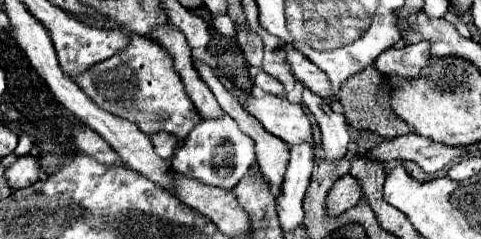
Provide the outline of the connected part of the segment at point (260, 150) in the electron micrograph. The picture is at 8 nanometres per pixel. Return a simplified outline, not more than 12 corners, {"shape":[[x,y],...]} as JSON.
{"shape":[[208,65],[200,77],[220,107],[256,143],[256,163],[272,193],[282,189],[290,145],[268,133],[230,97]]}

